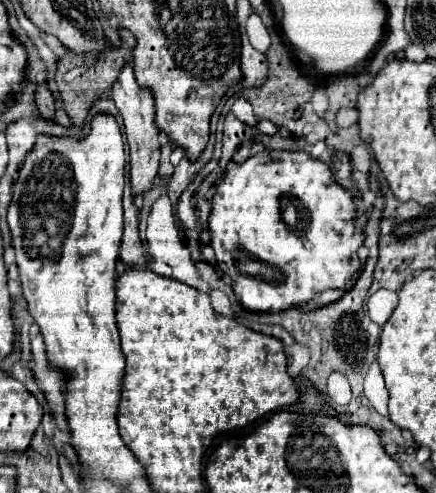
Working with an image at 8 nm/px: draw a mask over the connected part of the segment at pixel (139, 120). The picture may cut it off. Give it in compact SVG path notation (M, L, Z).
M123 67L119 79L113 85L111 97L115 101L115 107L123 119L125 125L125 133L127 133L127 143L129 143L129 153L131 153L131 171L129 171L129 179L131 179L131 193L135 195L143 195L147 193L155 181L157 181L157 169L159 169L159 131L155 127L155 105L153 105L153 95L147 89L141 89L135 83L135 75L131 71L131 67Z

